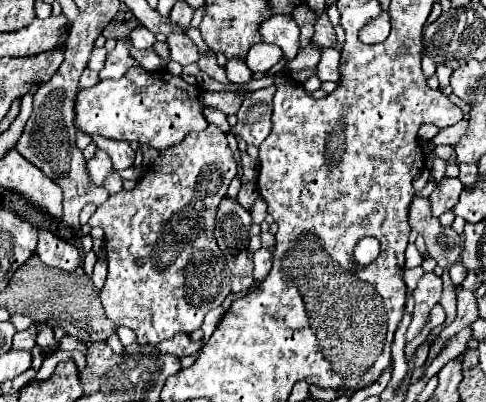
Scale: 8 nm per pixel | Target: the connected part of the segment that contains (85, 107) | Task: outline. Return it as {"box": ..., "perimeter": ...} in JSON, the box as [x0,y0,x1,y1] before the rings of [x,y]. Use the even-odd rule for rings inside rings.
{"box":[76,66,208,150],"perimeter":[[[132,66],[120,80],[100,80],[96,86],[80,90],[76,96],[76,128],[84,134],[100,134],[112,140],[126,140],[126,142],[140,142],[142,146],[152,146],[156,150],[166,150],[184,140],[188,132],[200,132],[208,126],[202,110],[206,108],[200,98],[198,86],[186,84],[180,76],[172,76],[170,72],[148,72],[140,66]]]}

